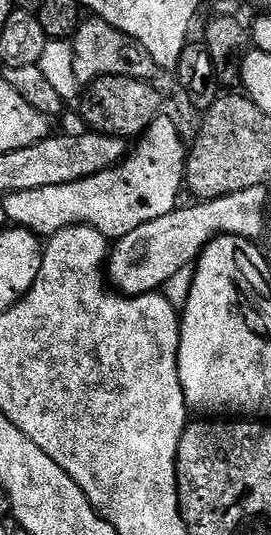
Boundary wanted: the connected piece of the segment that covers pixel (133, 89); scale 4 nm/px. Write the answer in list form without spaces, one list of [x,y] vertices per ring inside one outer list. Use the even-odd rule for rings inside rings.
[[[101,77],[89,82],[80,97],[82,117],[86,120],[85,128],[96,133],[127,139],[145,134],[154,124],[155,118],[163,112],[162,97],[154,87],[153,84],[131,77]]]

